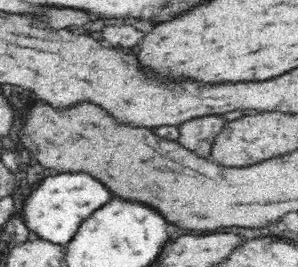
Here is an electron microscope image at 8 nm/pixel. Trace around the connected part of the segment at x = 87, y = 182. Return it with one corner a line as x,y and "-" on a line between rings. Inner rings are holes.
59,173
55,177
43,179
23,199
17,216
21,218
25,228
33,231
39,240
45,239
50,244
65,247
73,239
81,223
89,217
89,213
93,213
93,209
99,209
105,201
109,201
109,197
111,193
87,173

